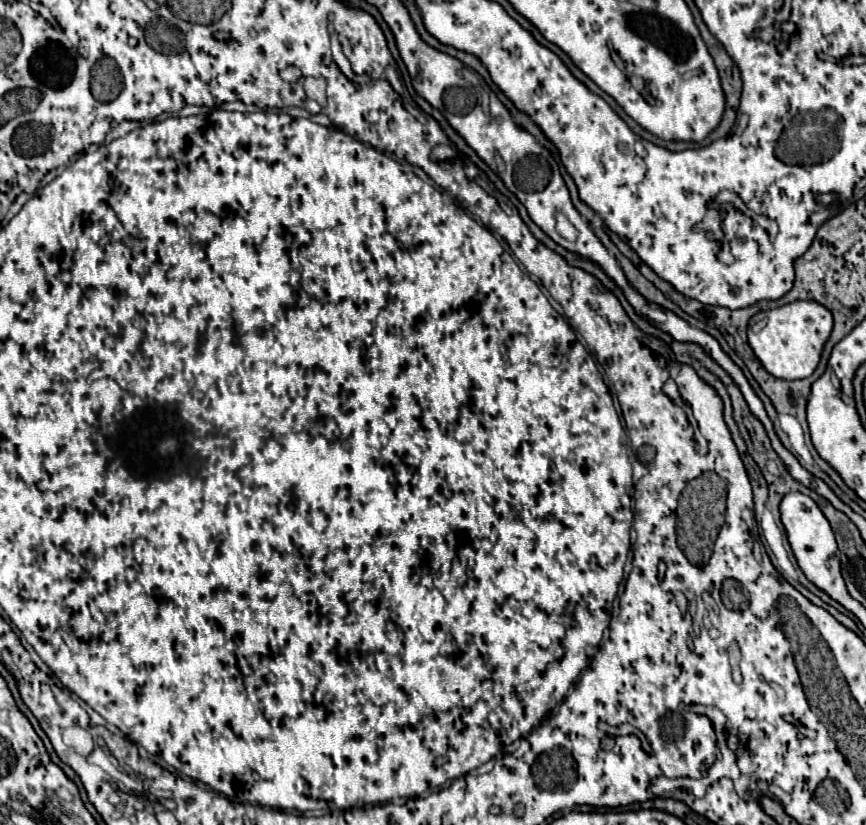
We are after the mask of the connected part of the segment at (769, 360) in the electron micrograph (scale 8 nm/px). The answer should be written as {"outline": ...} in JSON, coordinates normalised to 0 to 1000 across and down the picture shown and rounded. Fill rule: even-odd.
{"outline":[[[921,364],[887,378],[875,378],[864,390],[864,417],[880,446],[901,461],[933,458],[945,444],[952,415],[961,402],[961,381],[938,364]]]}

